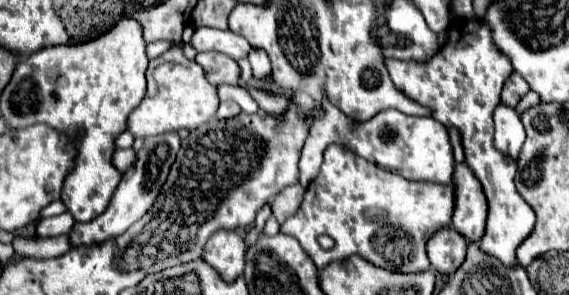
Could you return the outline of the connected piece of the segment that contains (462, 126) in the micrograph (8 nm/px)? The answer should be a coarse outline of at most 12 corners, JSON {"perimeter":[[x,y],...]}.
{"perimeter":[[452,19],[394,85],[456,127],[482,183],[482,251],[504,265],[534,227],[492,111],[512,73],[486,21]]}

